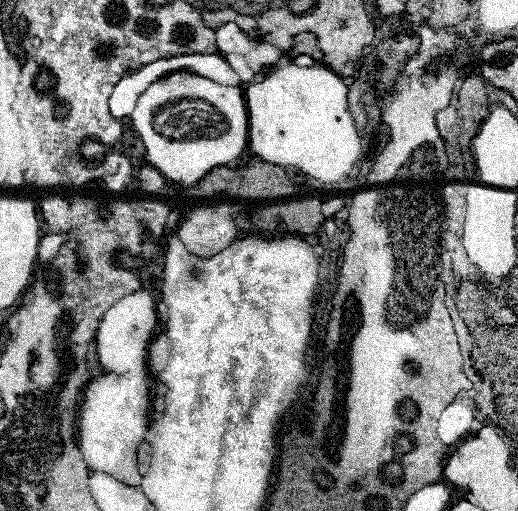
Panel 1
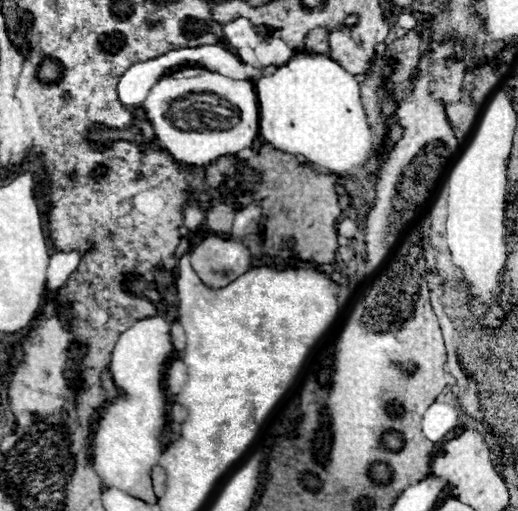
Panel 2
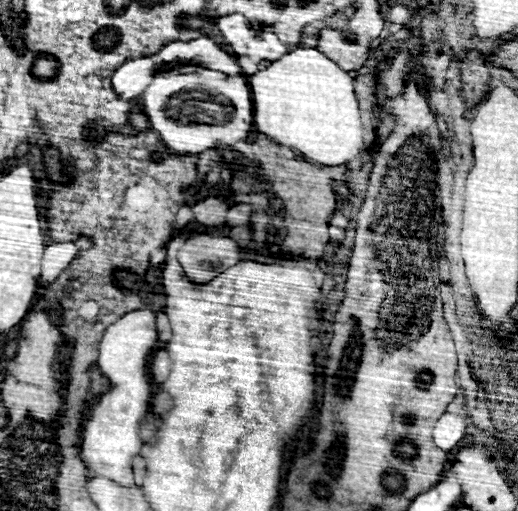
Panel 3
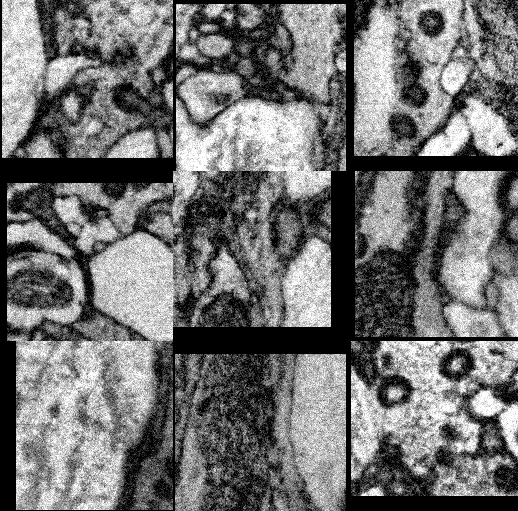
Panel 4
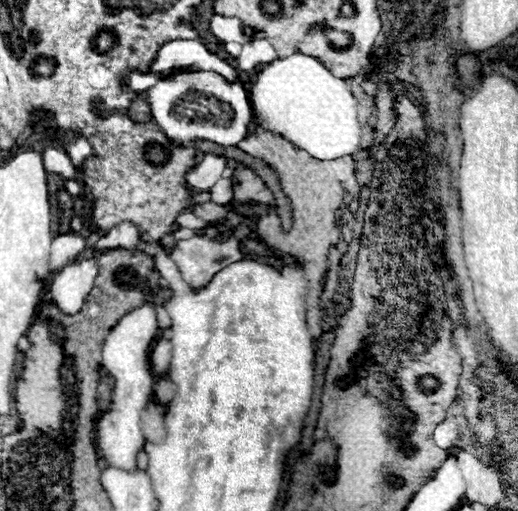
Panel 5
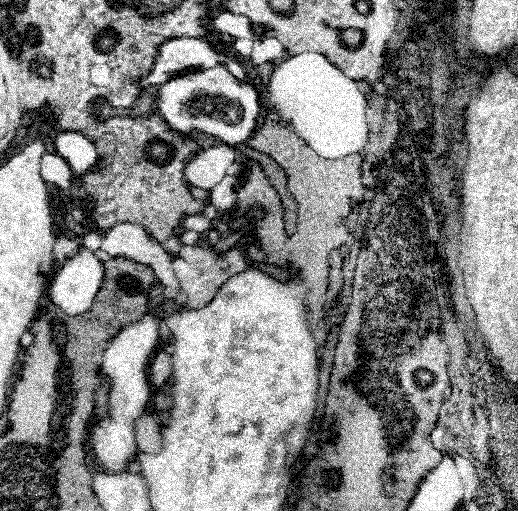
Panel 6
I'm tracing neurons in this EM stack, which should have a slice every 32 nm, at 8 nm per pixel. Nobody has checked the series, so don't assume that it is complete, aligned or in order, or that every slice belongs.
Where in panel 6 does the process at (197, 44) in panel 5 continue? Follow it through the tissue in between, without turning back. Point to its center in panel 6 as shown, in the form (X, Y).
(175, 58)

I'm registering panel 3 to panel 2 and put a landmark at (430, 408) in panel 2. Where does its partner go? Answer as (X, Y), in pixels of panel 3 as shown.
(443, 417)

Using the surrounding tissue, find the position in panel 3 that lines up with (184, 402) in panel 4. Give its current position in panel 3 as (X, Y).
(355, 219)

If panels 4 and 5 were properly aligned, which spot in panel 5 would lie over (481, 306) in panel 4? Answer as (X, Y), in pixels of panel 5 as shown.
(135, 472)

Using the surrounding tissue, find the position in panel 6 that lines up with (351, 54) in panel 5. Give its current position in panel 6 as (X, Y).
(362, 51)

